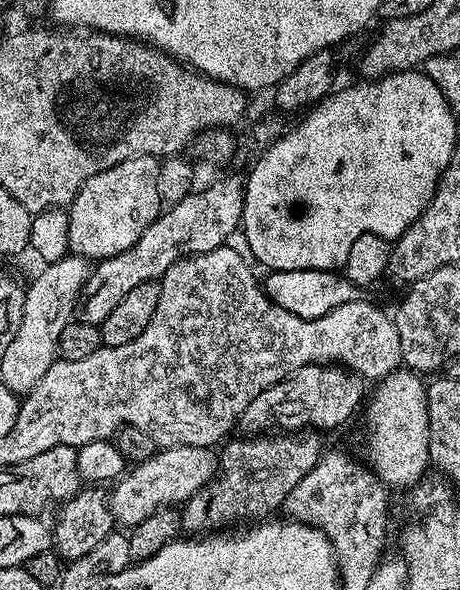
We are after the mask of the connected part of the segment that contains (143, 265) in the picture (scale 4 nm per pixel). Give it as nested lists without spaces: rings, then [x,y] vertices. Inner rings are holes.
[[[225,176],[206,188],[198,187],[190,191],[177,204],[166,207],[143,234],[139,234],[139,242],[111,258],[100,261],[90,271],[87,282],[81,288],[81,296],[77,299],[75,319],[100,326],[119,306],[120,300],[127,298],[135,286],[143,286],[143,282],[160,281],[175,262],[186,256],[198,256],[216,248],[228,245],[231,234],[241,228],[241,215],[245,201],[245,180],[237,176]]]

